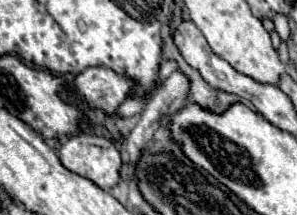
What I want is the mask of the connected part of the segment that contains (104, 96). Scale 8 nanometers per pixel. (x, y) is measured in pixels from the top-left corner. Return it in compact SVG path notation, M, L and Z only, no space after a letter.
M104 65L90 67L76 75L74 85L78 95L90 107L102 109L104 113L114 113L130 97L130 91L138 89L138 83L132 77Z

